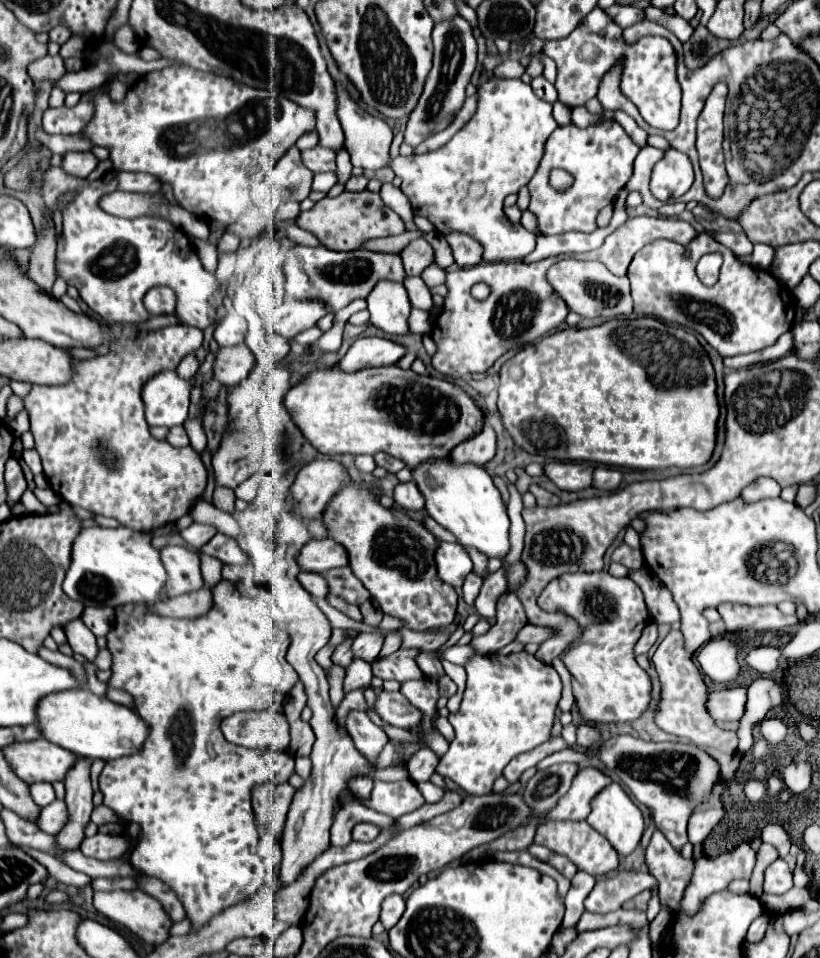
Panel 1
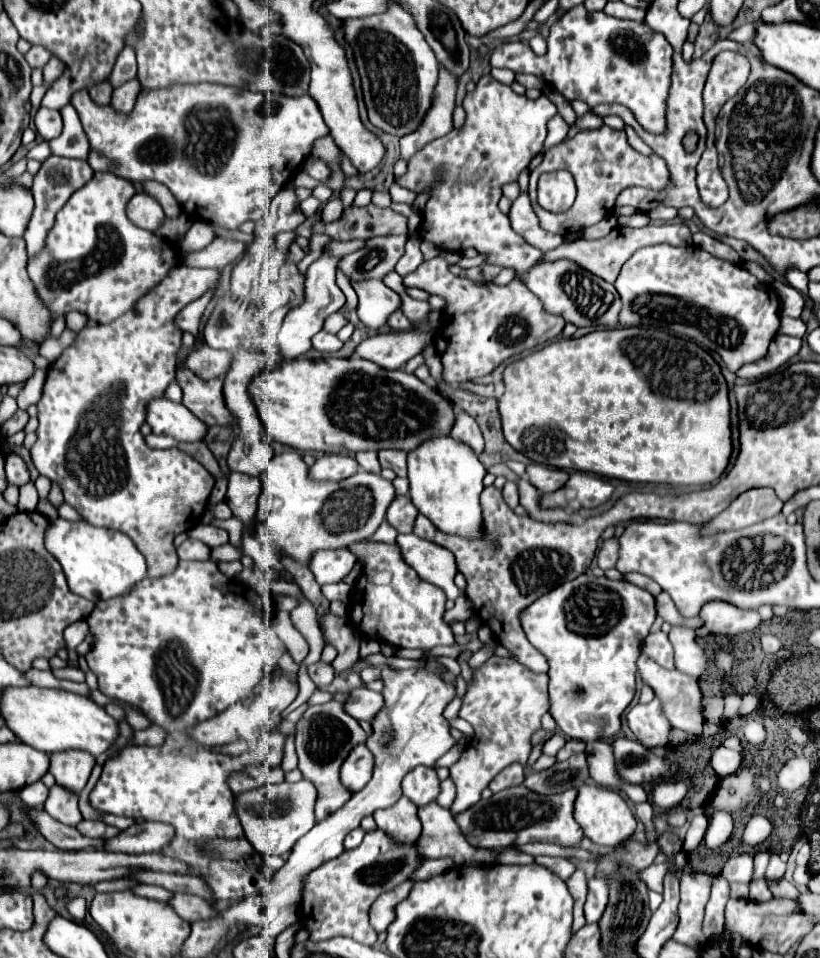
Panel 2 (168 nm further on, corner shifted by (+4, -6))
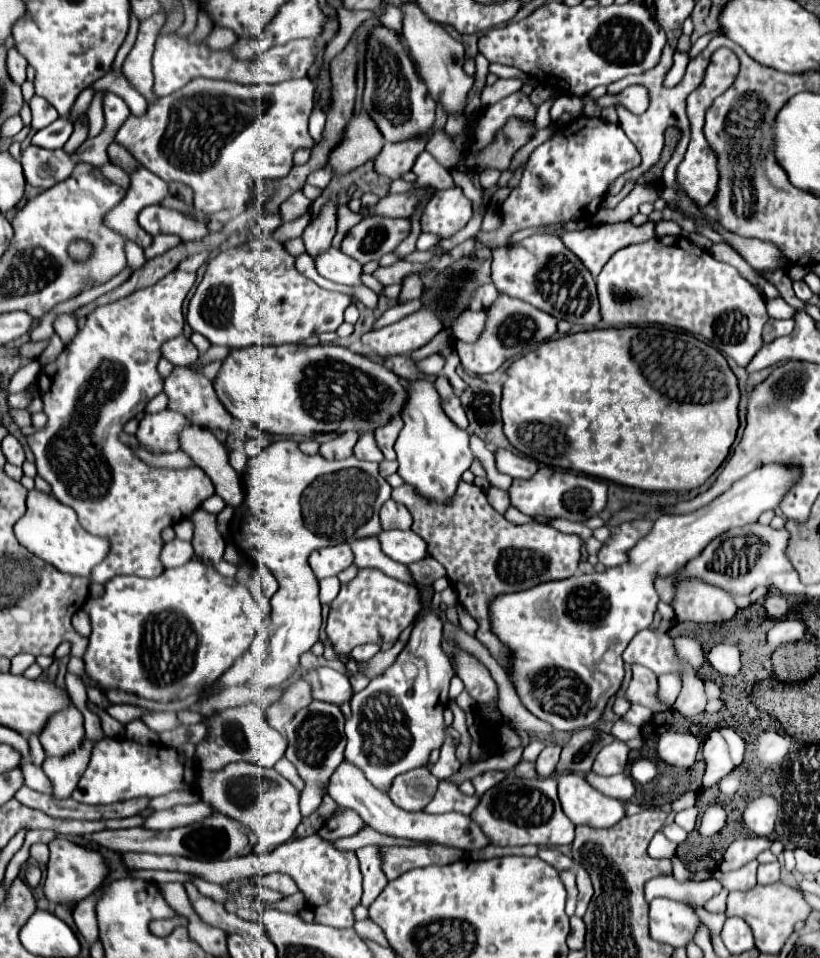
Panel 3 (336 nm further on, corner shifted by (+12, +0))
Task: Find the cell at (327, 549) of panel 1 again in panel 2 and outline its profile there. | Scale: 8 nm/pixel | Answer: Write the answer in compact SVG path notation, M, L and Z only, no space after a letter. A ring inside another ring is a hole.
M346 548L318 550L312 554L308 568L312 570L318 584L332 584L332 582L340 582L352 570L354 562L356 562L356 556Z

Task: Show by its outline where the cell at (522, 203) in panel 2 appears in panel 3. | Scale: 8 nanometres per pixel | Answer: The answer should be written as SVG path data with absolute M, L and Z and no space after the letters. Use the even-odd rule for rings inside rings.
M572 94L558 96L556 102L554 102L552 108L550 108L550 116L552 116L552 120L556 122L562 114L570 114L570 116L582 114L582 100L580 100L578 96L572 96Z

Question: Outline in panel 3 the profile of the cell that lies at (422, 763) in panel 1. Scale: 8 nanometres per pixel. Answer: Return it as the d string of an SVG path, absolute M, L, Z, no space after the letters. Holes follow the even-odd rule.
M422 766L400 774L392 782L388 796L398 808L408 812L418 812L432 800L436 788L438 788L438 778L426 766Z

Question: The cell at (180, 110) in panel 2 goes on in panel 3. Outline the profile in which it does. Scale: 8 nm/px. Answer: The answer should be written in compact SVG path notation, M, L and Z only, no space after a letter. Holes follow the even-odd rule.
M192 78L184 88L158 98L144 116L130 116L116 134L116 142L126 146L144 168L164 182L180 180L194 190L194 208L200 212L218 212L232 206L244 206L254 192L258 178L284 178L292 168L292 156L298 148L312 148L308 118L314 108L314 82L310 78L288 80L280 84L238 84L230 80ZM230 166L238 166L238 176L230 186L218 186L218 178Z

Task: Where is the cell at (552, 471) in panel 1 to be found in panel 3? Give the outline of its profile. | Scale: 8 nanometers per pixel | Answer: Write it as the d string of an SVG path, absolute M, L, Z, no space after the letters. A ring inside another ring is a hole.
M498 448L494 458L496 458L496 468L512 478L532 478L532 474L536 474L538 470L538 464L532 458L516 456L506 448Z

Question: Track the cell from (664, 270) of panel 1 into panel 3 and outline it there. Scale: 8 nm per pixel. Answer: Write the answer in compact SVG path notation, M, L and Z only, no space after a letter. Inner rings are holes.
M658 236L650 238L642 244L632 244L618 250L596 276L598 300L600 300L600 316L606 326L626 328L640 324L668 324L682 328L690 334L706 338L708 342L716 342L716 350L724 356L734 358L740 366L748 366L754 354L762 346L762 330L768 322L766 302L758 294L750 282L746 282L736 268L718 262L710 256L710 252L694 246L684 236Z

